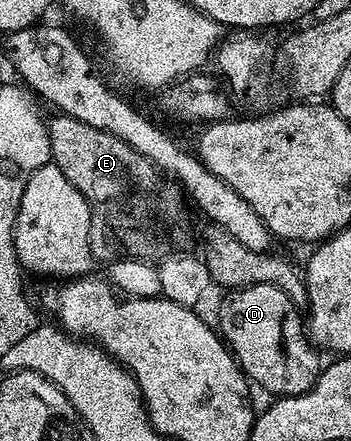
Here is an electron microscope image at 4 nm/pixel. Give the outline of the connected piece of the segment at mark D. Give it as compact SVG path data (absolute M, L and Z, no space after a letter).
M271 285L232 289L219 305L218 332L240 369L276 398L301 395L315 386L321 372L320 354L307 335L304 318L288 290Z

